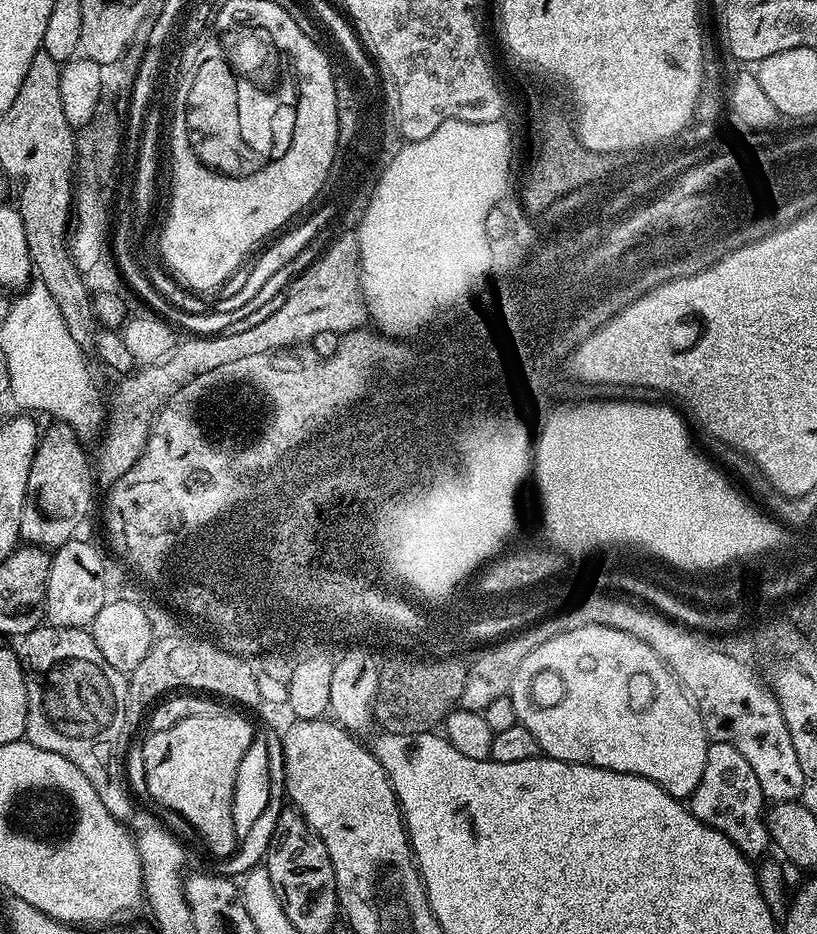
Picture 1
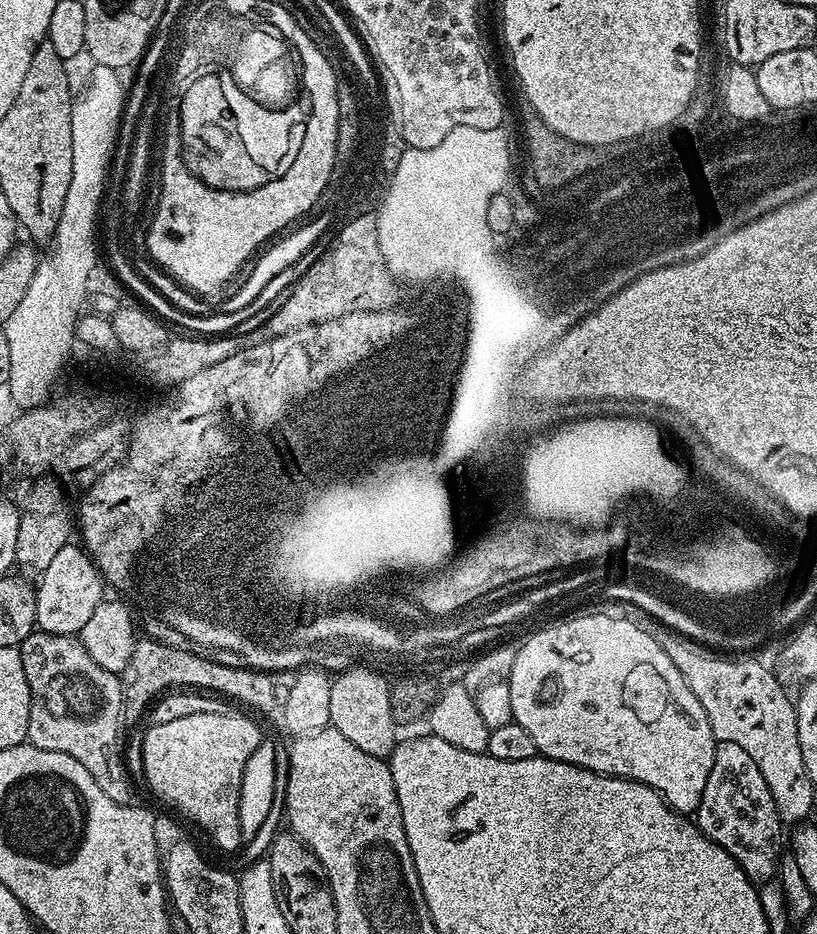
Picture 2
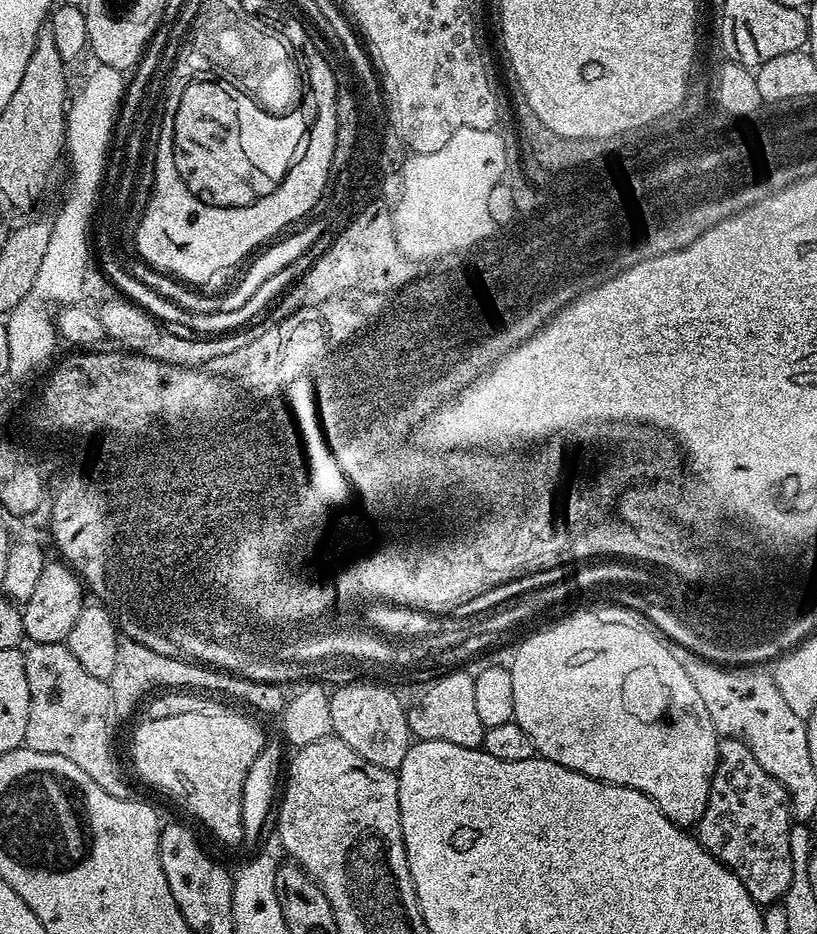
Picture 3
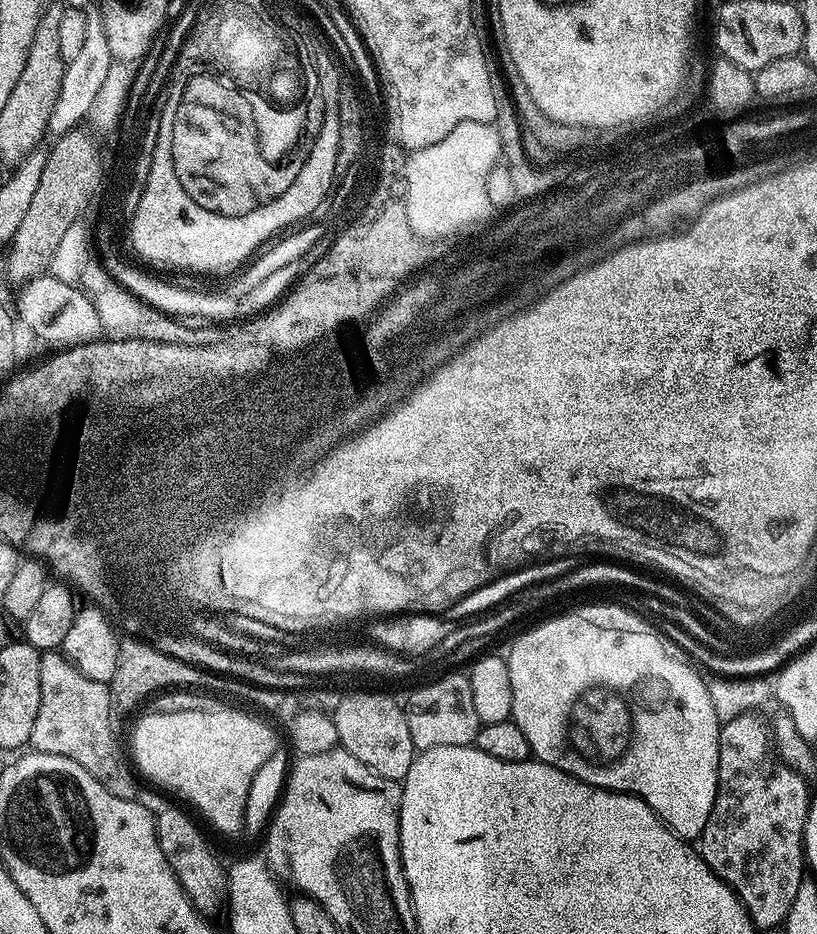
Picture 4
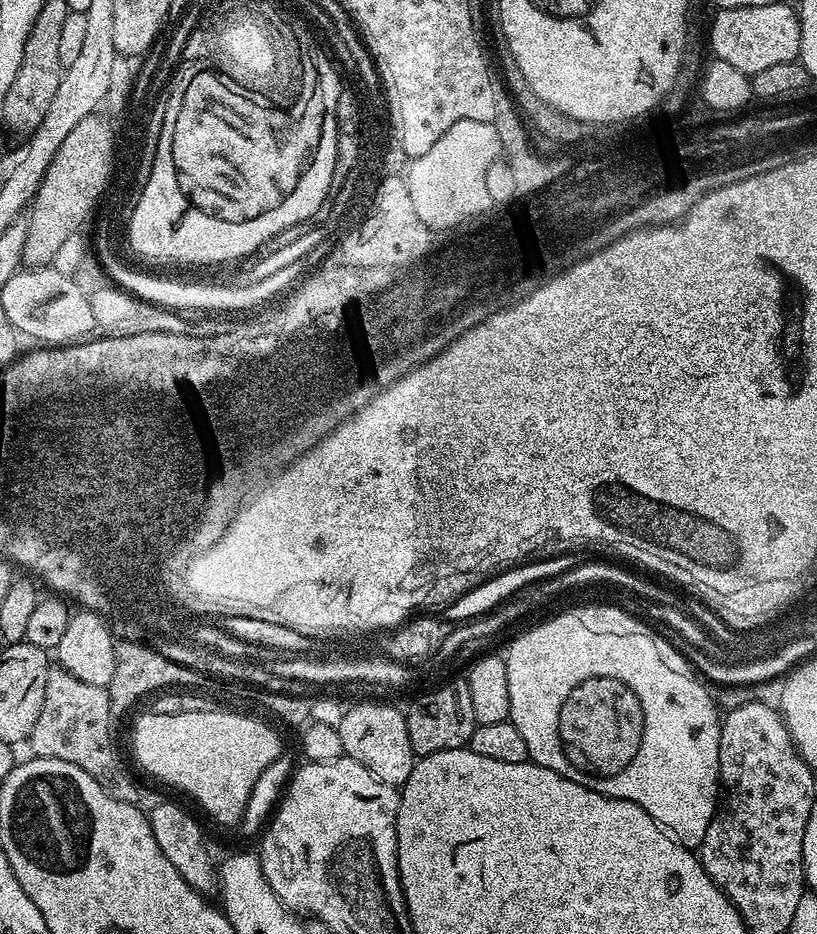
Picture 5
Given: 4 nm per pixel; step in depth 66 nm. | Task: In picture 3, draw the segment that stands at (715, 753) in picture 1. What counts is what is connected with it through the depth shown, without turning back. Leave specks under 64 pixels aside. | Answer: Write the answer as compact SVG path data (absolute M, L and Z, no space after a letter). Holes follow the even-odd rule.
M721 739L718 743L716 769L710 782L710 794L706 802L706 810L700 823L695 825L694 832L700 844L718 862L722 862L734 874L738 874L738 882L746 886L746 894L754 898L754 902L767 906L783 901L787 887L791 882L791 850L790 830L793 826L792 806L788 791L778 781L770 778L762 766L758 766L758 758L740 740Z

